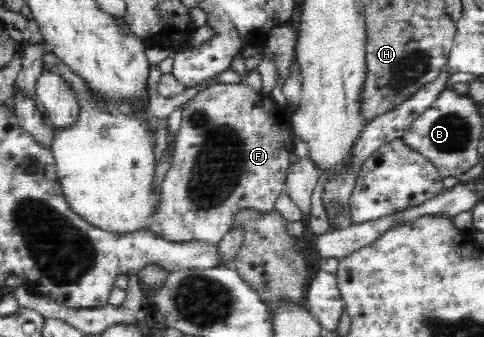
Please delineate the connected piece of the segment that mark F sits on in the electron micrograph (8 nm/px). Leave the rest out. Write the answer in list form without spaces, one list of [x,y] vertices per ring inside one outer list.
[[[247,80],[240,83],[218,83],[208,86],[186,103],[182,121],[177,130],[172,162],[161,182],[159,205],[151,217],[149,229],[167,241],[202,241],[217,245],[230,231],[238,211],[251,209],[270,212],[276,199],[286,190],[288,156],[293,153],[291,116],[286,107],[269,101],[254,90]]]

